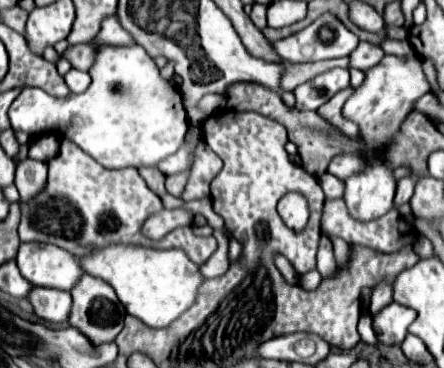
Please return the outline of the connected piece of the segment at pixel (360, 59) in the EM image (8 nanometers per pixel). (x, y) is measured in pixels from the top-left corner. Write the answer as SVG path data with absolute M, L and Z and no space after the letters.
M360 42L358 48L350 54L350 68L368 70L368 68L376 66L384 56L386 56L386 54L384 54L384 50L382 50L378 44Z

